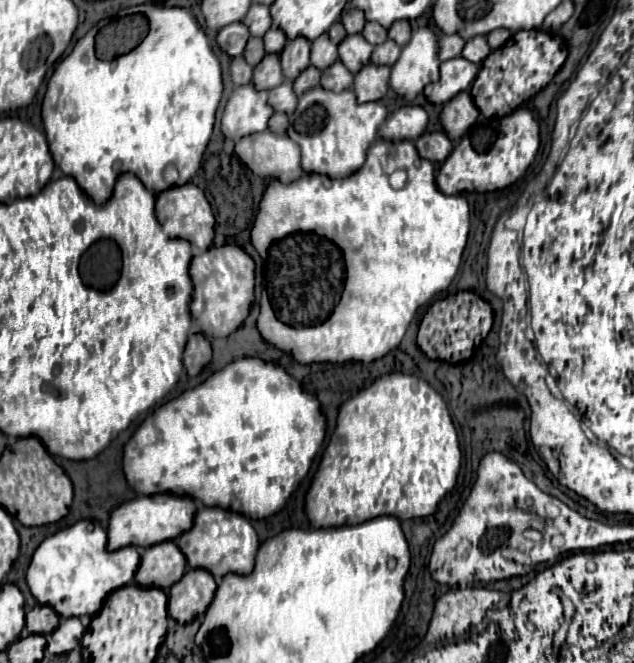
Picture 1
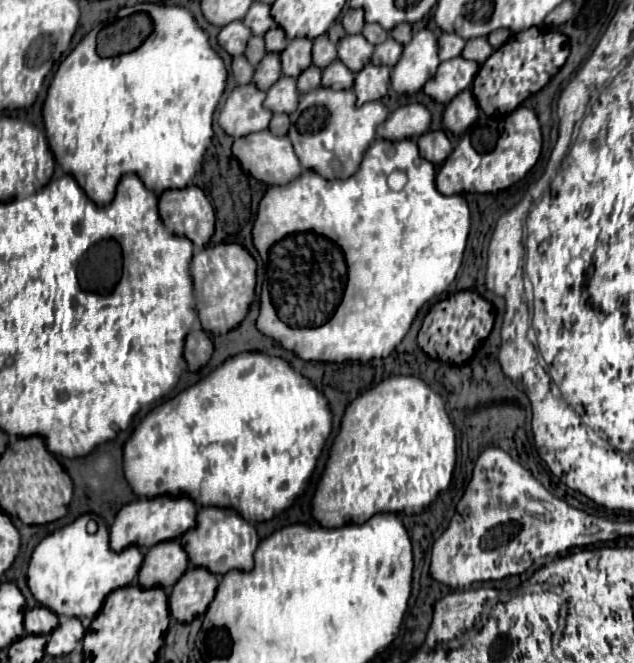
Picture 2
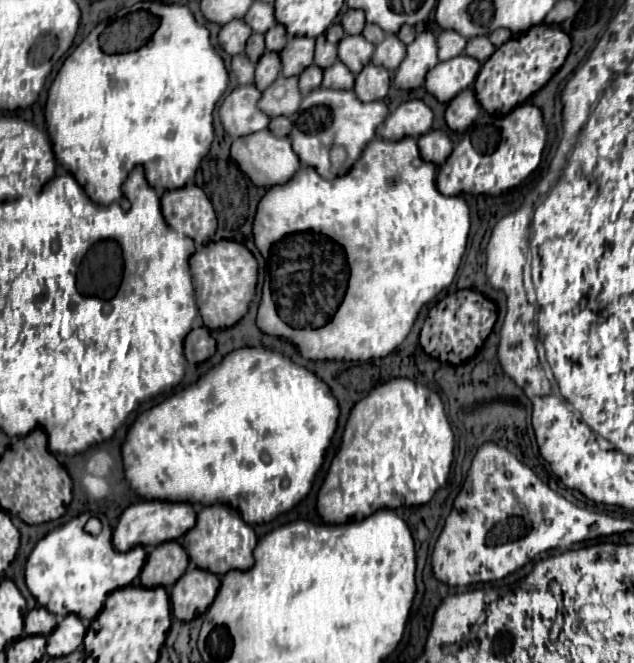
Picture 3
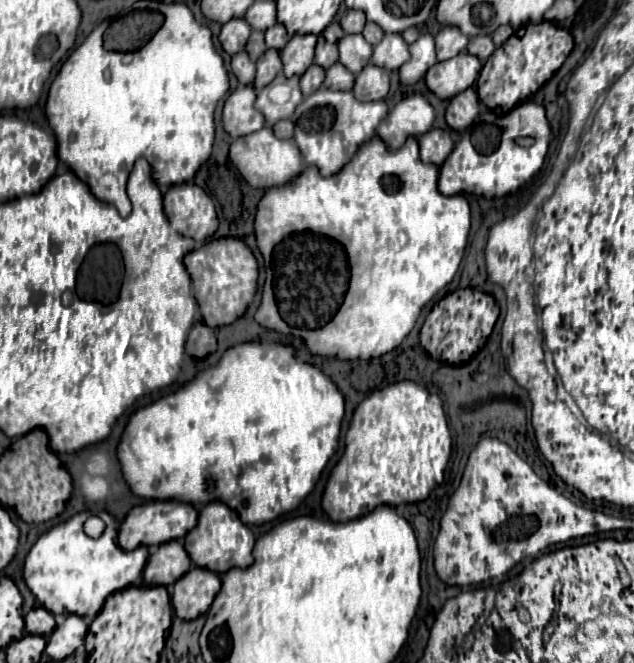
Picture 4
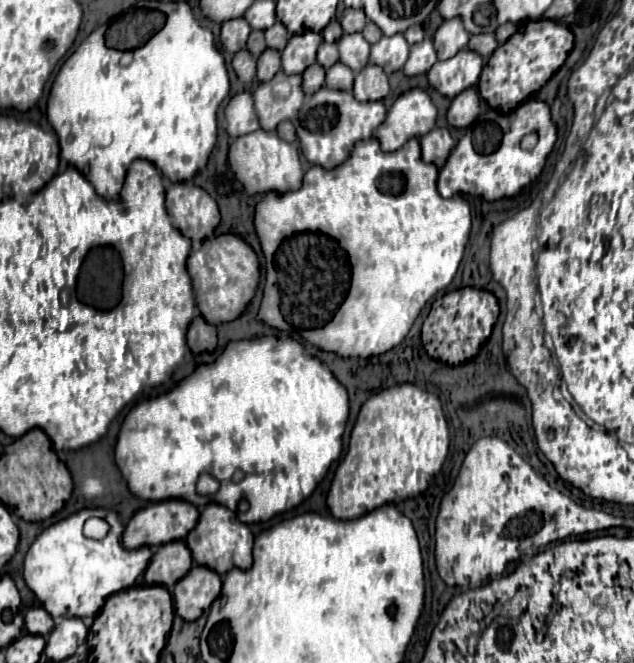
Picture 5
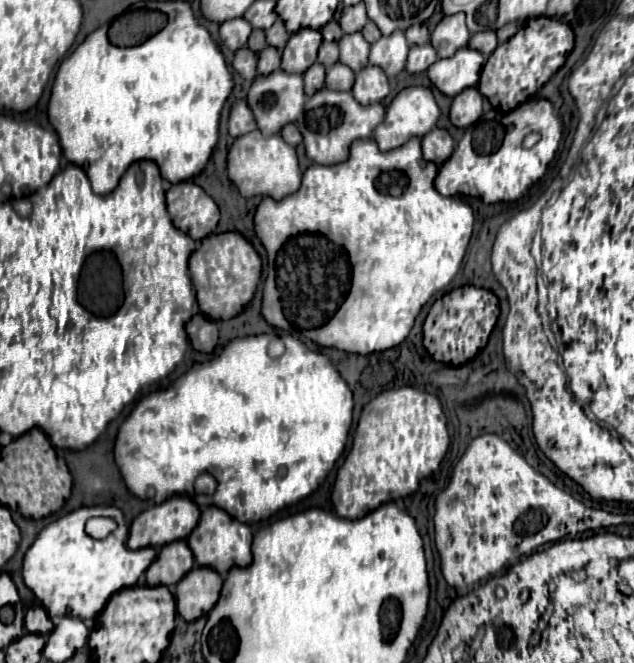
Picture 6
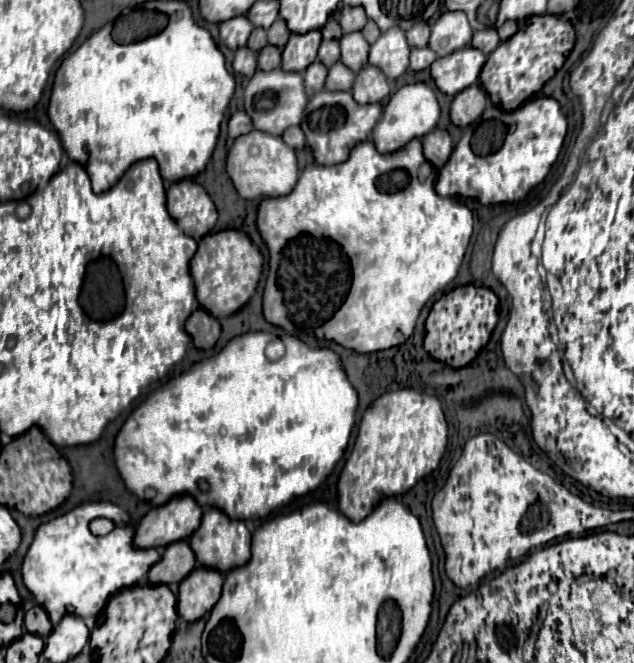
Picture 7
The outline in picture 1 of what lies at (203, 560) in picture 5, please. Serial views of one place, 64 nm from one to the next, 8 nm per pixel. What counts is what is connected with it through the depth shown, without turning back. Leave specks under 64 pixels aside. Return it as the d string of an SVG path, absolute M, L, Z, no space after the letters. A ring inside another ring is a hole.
M202 508L196 514L194 526L190 528L190 532L184 532L174 542L186 556L190 568L208 570L214 578L226 576L230 572L248 576L254 570L254 556L260 546L252 524L242 514L224 510L224 508Z

